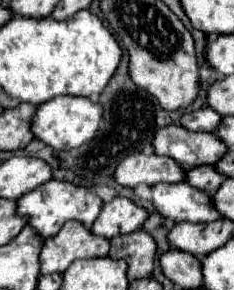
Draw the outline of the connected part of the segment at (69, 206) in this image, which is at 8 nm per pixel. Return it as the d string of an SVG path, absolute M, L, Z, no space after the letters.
M56 179L46 181L44 185L36 187L34 191L18 199L18 215L28 215L28 225L34 227L34 231L38 231L42 237L56 235L60 227L70 219L90 227L98 217L100 209L102 209L102 199L94 191L80 185L72 185L68 181L56 181Z

